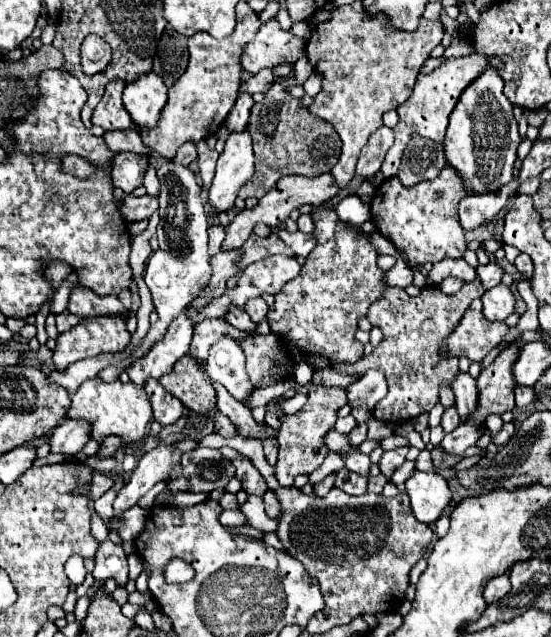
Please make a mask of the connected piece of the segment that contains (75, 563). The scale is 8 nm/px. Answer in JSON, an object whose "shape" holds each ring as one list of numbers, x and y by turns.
{"shape":[[79,556,69,558,67,564,65,564,65,574,67,574,67,578,69,578,69,582,71,582,73,586,79,586,79,584,83,582,83,578,85,578,83,558,79,558]]}

